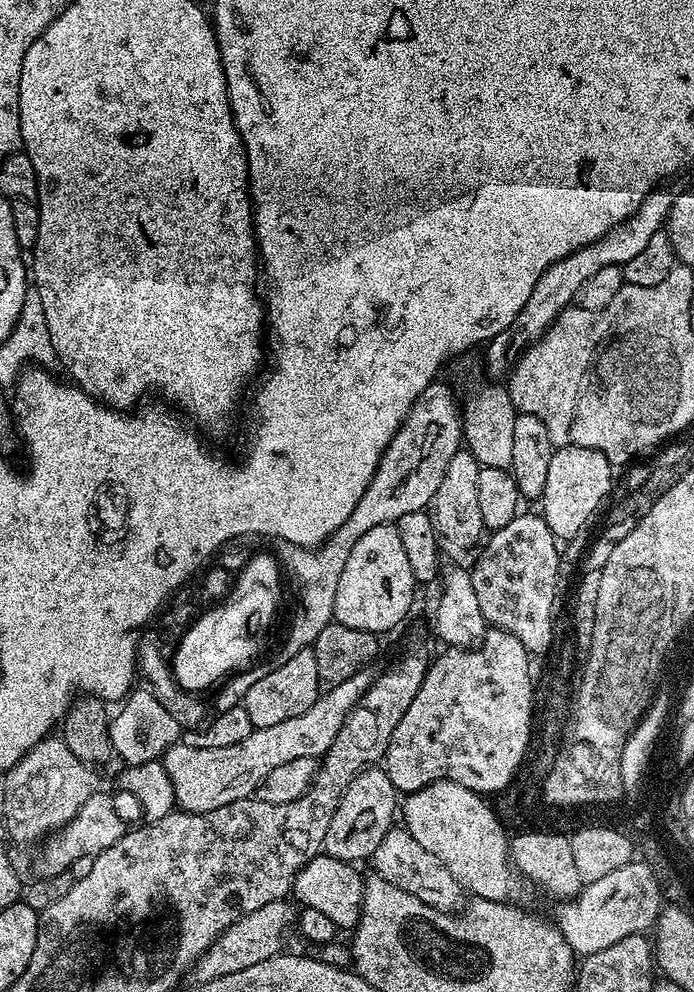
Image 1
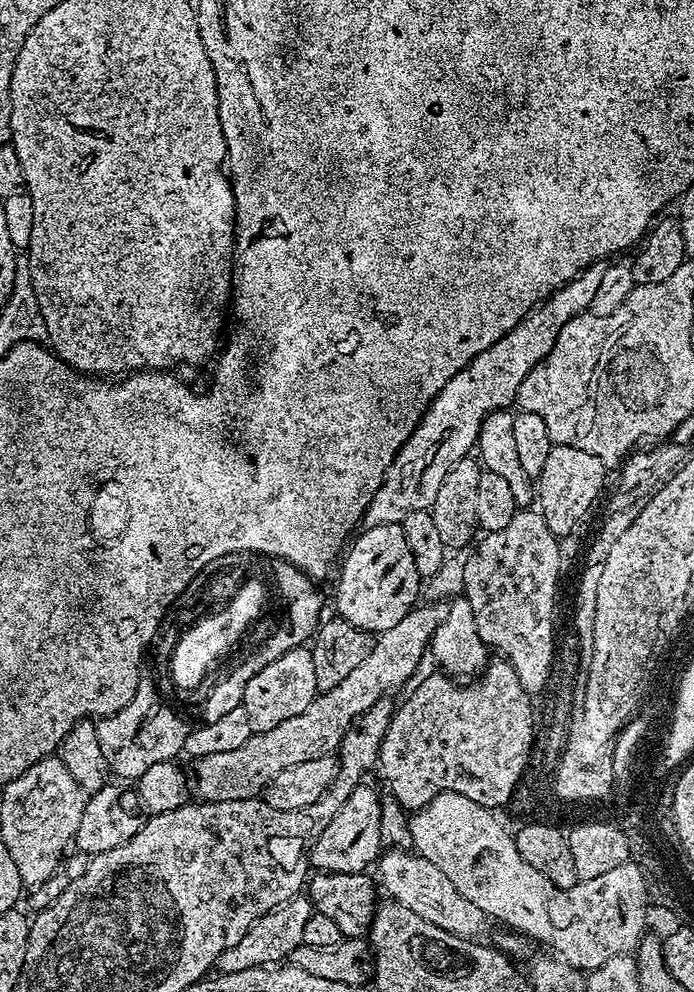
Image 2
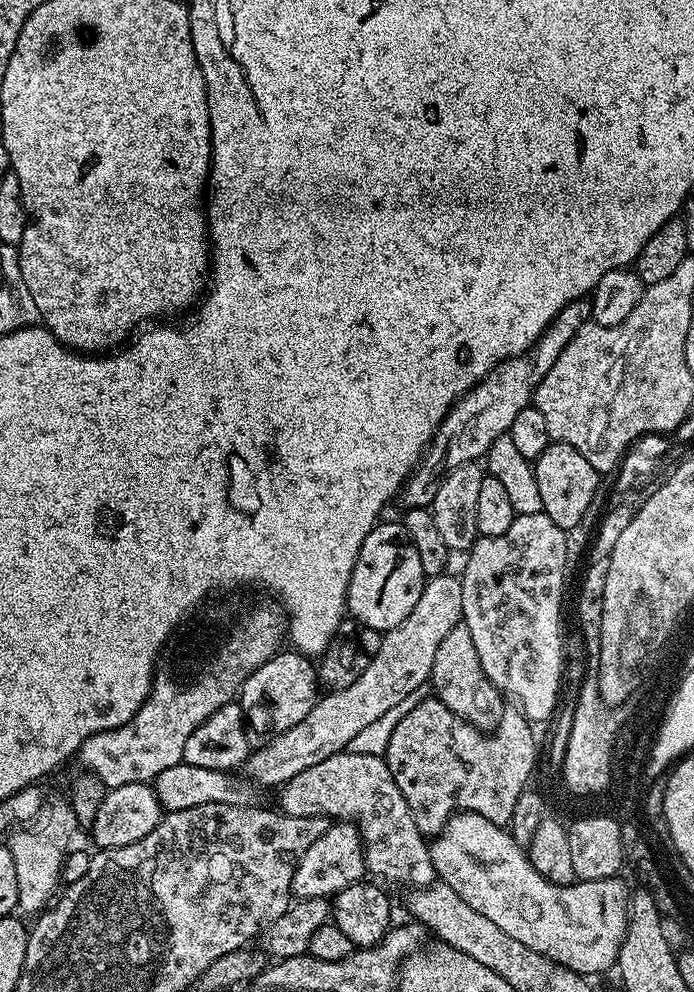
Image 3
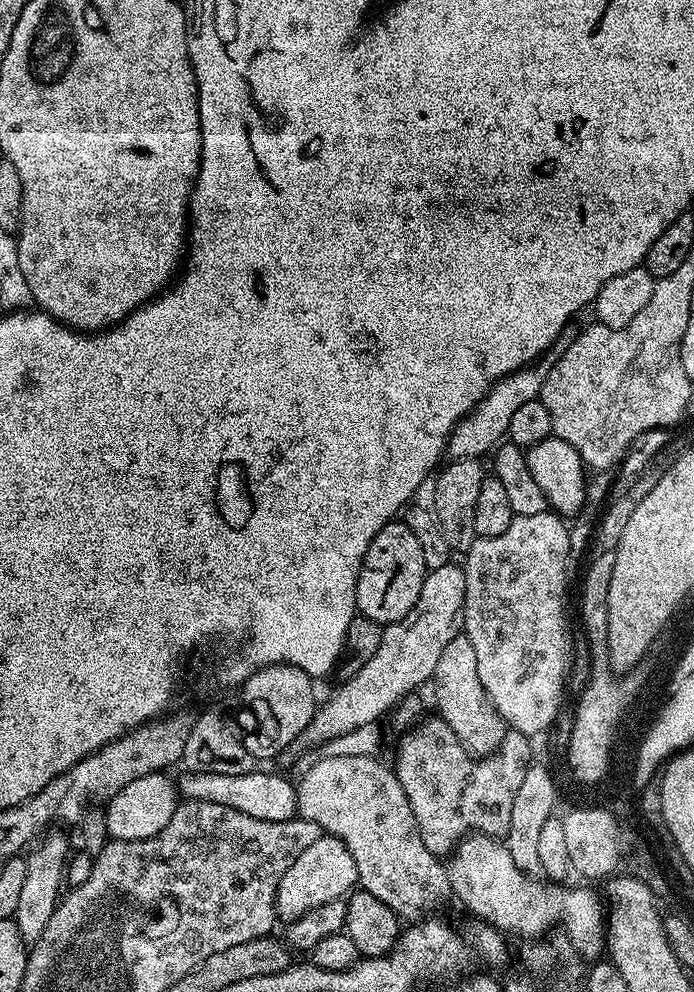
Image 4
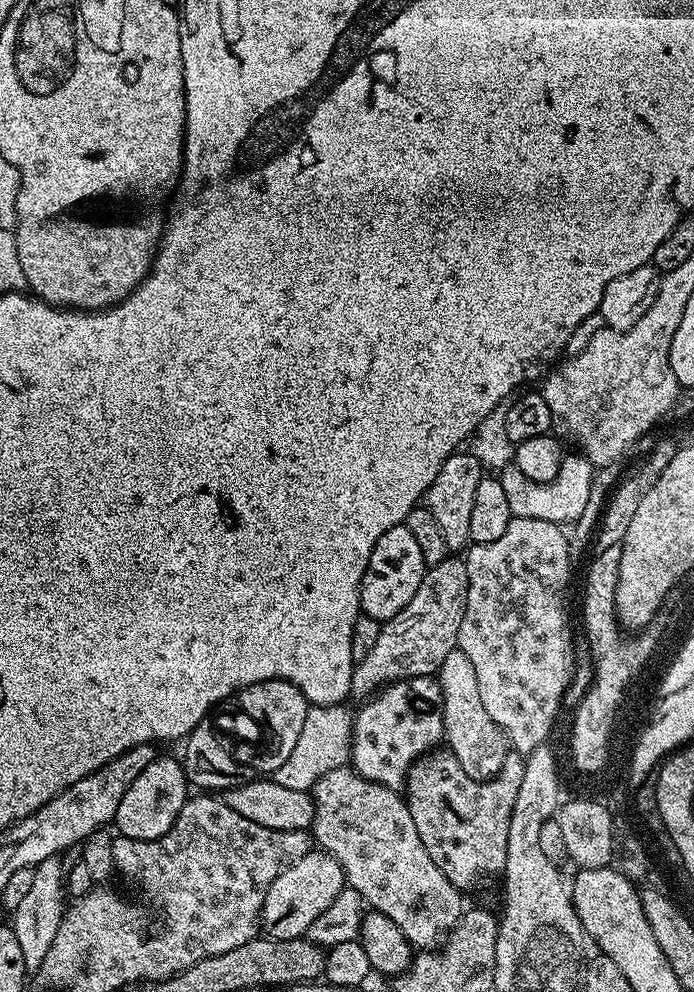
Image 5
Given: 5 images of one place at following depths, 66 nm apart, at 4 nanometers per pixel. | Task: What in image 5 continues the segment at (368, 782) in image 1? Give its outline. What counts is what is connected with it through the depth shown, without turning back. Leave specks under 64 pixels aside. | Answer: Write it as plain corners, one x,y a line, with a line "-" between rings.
307,852
305,856
298,858
298,862
282,870
282,874
274,878
274,882
270,882
270,890
266,890
266,898
260,911
259,927
263,935
275,940
301,939
307,933
310,922
314,922
314,918
318,918
318,914
322,914
322,910
326,910
326,906
334,902
334,898
338,898
345,886
342,866
330,852

